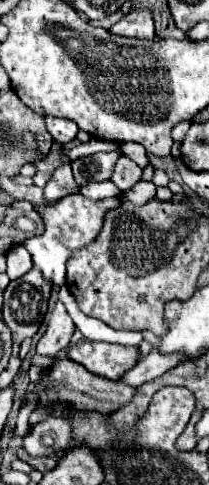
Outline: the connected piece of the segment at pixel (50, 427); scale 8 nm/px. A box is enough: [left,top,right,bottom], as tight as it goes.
[23,417,71,457]

